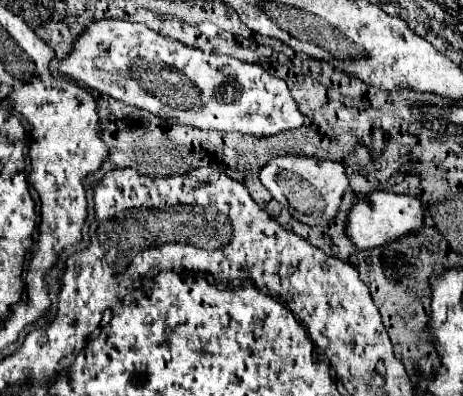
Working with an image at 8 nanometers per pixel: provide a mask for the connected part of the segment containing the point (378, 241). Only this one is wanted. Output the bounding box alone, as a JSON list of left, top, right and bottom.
[346,192,424,248]

